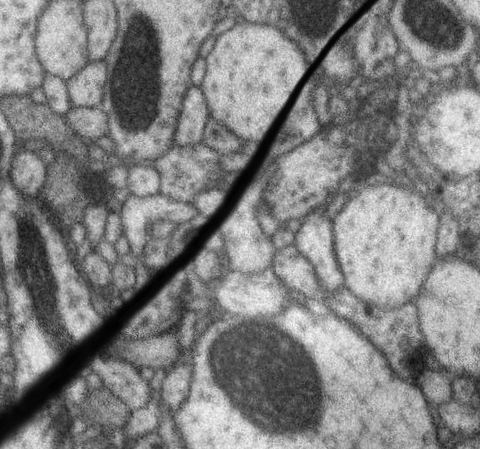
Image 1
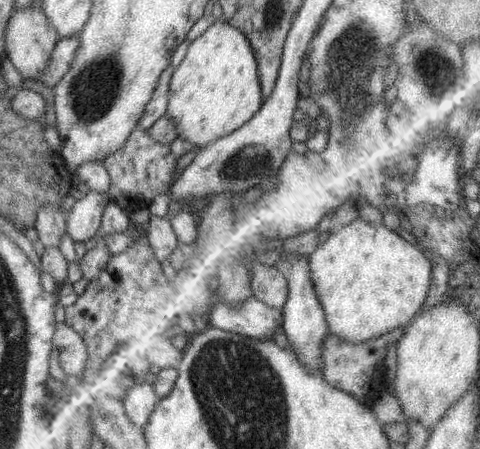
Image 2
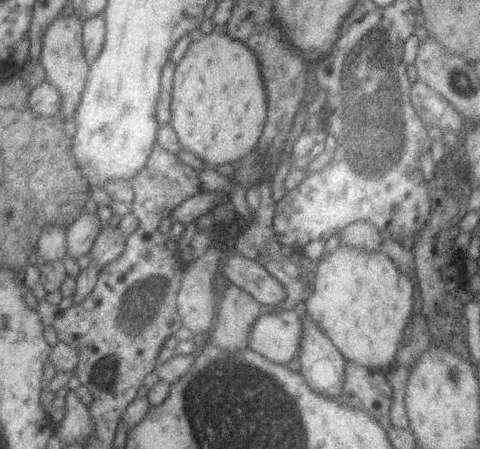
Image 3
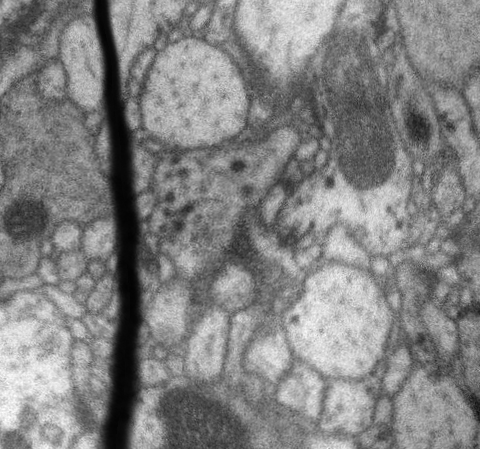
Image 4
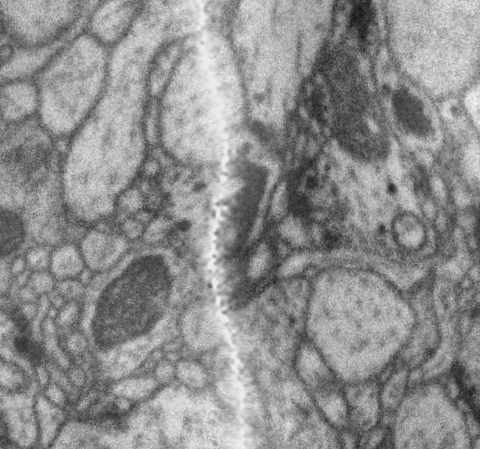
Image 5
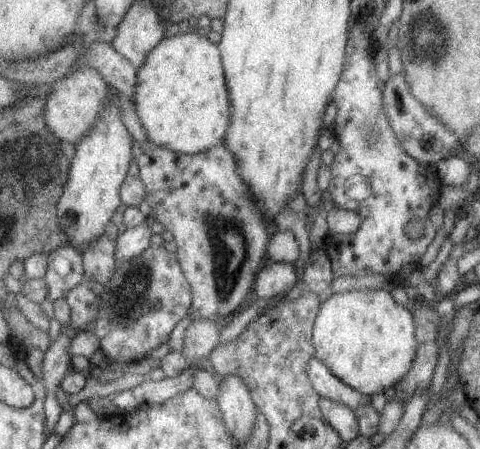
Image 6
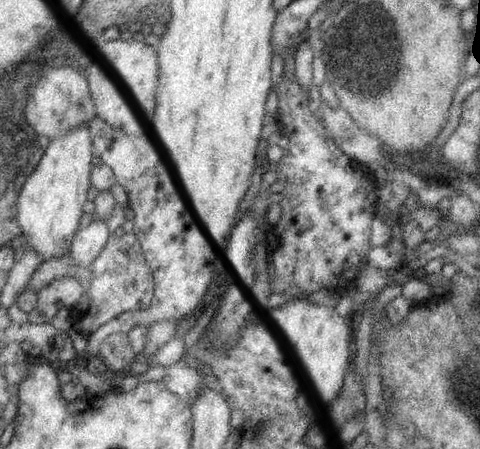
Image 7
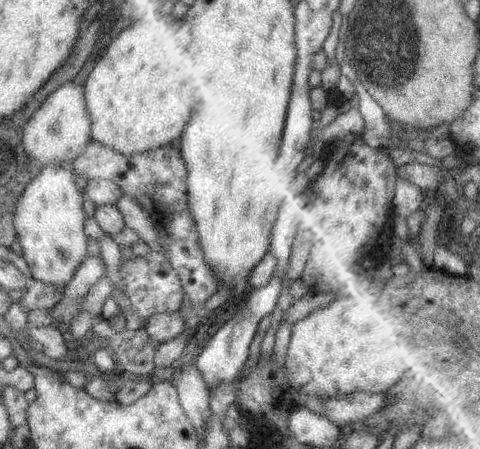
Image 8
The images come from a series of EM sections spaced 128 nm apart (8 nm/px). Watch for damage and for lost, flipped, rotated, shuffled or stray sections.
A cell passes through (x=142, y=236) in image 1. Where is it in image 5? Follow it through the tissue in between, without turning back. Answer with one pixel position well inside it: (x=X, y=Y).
(x=65, y=264)

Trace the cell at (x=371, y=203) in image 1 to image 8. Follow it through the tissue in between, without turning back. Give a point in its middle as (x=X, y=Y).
(x=346, y=349)

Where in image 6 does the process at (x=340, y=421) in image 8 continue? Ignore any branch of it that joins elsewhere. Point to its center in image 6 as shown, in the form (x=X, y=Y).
(x=325, y=384)

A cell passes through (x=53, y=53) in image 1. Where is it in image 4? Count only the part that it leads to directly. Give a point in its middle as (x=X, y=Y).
(x=86, y=53)

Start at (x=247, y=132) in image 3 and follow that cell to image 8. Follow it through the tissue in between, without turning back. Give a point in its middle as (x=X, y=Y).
(x=142, y=84)

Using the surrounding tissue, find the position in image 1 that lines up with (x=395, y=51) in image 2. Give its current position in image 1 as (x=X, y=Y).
(x=404, y=19)

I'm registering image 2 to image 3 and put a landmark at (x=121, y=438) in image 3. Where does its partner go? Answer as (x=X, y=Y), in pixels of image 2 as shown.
(x=137, y=419)

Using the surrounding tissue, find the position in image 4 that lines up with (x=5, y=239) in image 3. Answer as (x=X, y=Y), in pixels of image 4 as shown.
(x=18, y=220)

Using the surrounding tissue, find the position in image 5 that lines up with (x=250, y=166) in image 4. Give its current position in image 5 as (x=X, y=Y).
(x=255, y=155)

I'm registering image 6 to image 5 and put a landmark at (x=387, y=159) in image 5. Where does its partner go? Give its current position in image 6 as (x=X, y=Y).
(x=399, y=166)

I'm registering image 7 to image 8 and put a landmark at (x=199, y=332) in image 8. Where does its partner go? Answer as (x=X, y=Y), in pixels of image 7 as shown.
(x=186, y=330)

